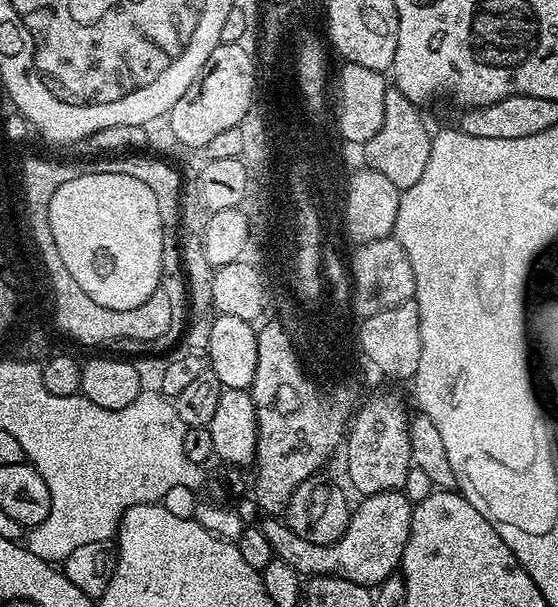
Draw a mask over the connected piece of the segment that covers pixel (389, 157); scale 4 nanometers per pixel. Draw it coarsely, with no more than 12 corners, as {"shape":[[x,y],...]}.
{"shape":[[386,91],[386,116],[362,146],[367,168],[401,191],[418,183],[433,134],[417,102]]}

